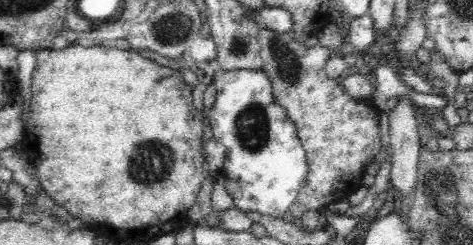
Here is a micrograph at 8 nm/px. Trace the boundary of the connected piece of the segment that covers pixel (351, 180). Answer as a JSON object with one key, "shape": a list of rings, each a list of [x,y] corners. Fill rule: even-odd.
{"shape":[[[260,27],[257,41],[261,48],[262,71],[272,84],[272,92],[276,104],[286,110],[288,118],[294,123],[296,135],[306,152],[308,171],[296,201],[288,209],[289,215],[299,222],[307,211],[321,212],[329,205],[341,201],[347,195],[362,186],[362,177],[366,174],[366,167],[375,155],[383,148],[380,131],[380,109],[377,109],[371,99],[354,100],[346,94],[342,84],[338,84],[325,70],[330,50],[322,44],[311,48],[294,41],[289,34],[278,33],[270,28]]]}

